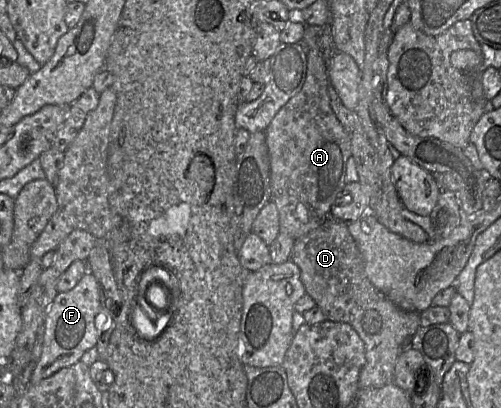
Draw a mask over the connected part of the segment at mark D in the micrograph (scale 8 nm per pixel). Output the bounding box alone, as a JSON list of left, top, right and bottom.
[289,218,421,388]

